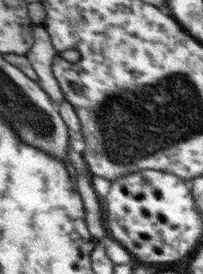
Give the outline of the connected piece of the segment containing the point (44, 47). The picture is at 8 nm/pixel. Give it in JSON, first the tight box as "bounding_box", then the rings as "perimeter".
{"bounding_box":[25,26,65,105],"perimeter":[[[34,26],[33,37],[34,42],[25,54],[26,58],[31,62],[33,69],[39,76],[40,88],[58,105],[62,100],[65,100],[65,96],[62,92],[64,87],[60,87],[58,79],[52,73],[52,60],[57,54],[56,49],[53,47],[47,30],[43,27]]]}

